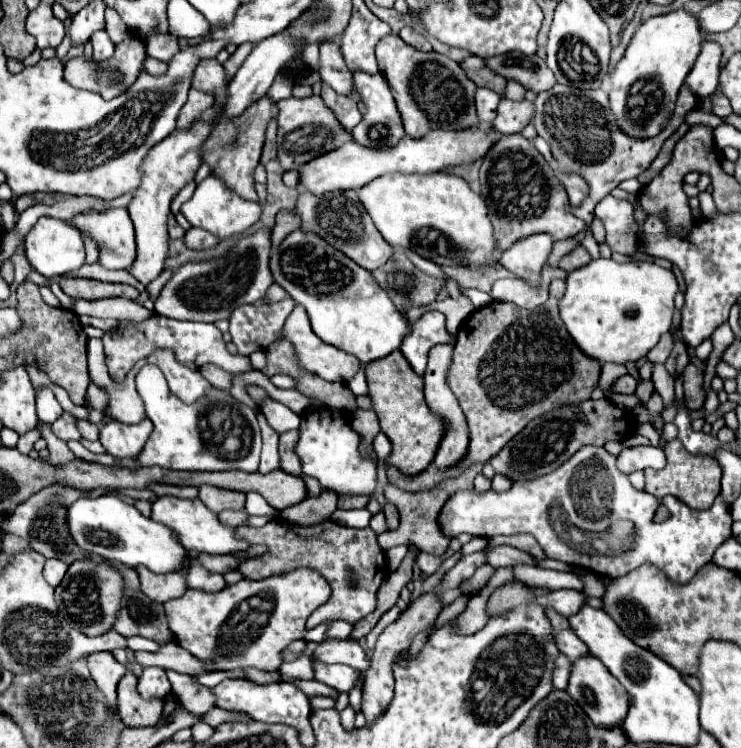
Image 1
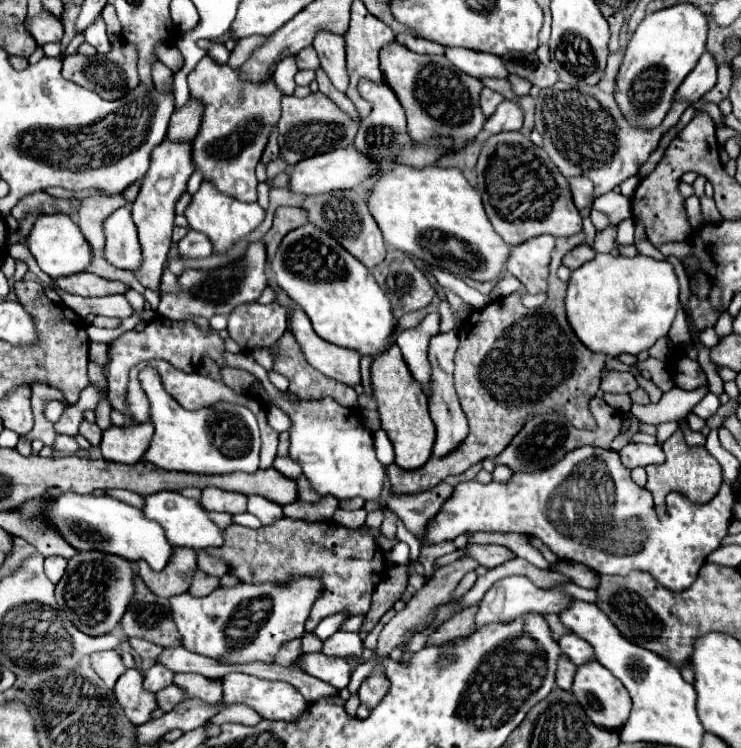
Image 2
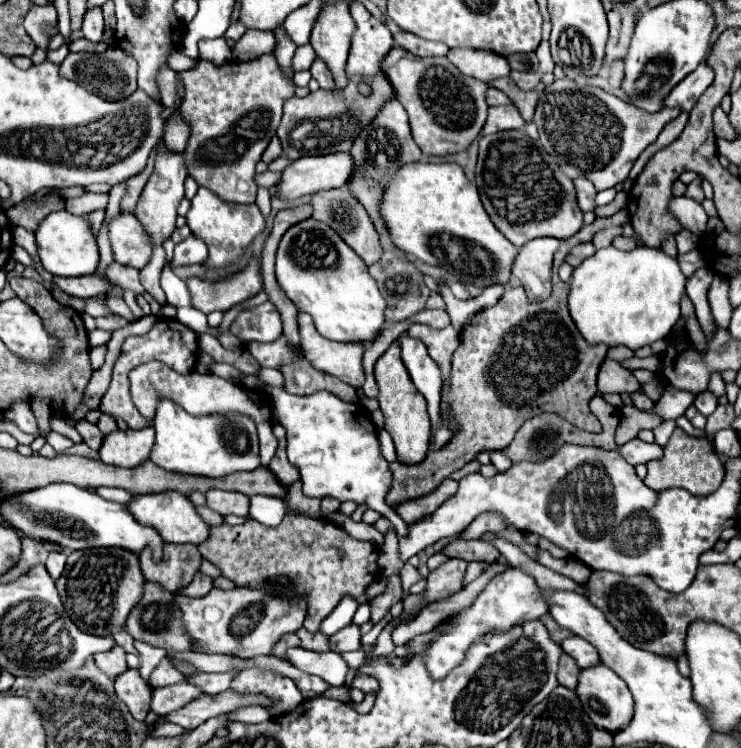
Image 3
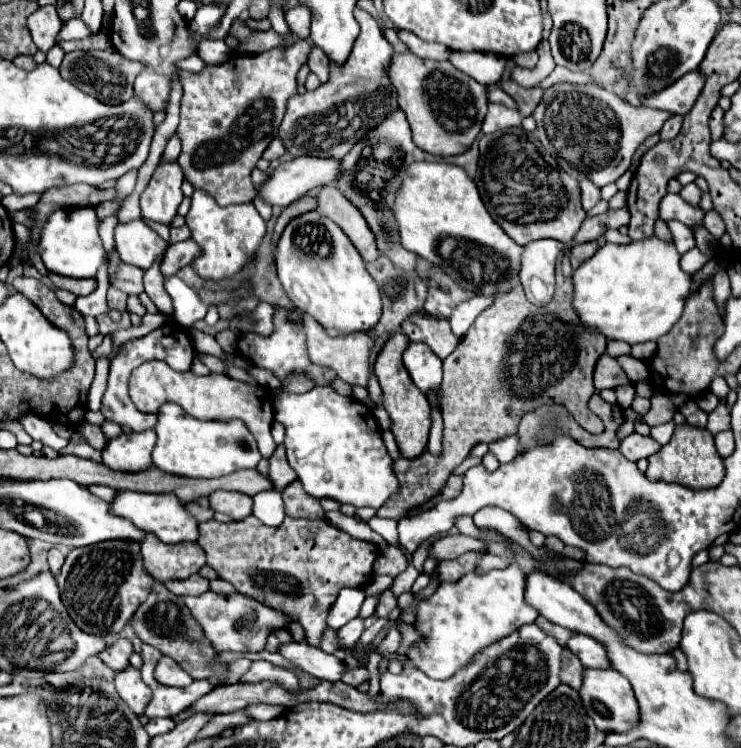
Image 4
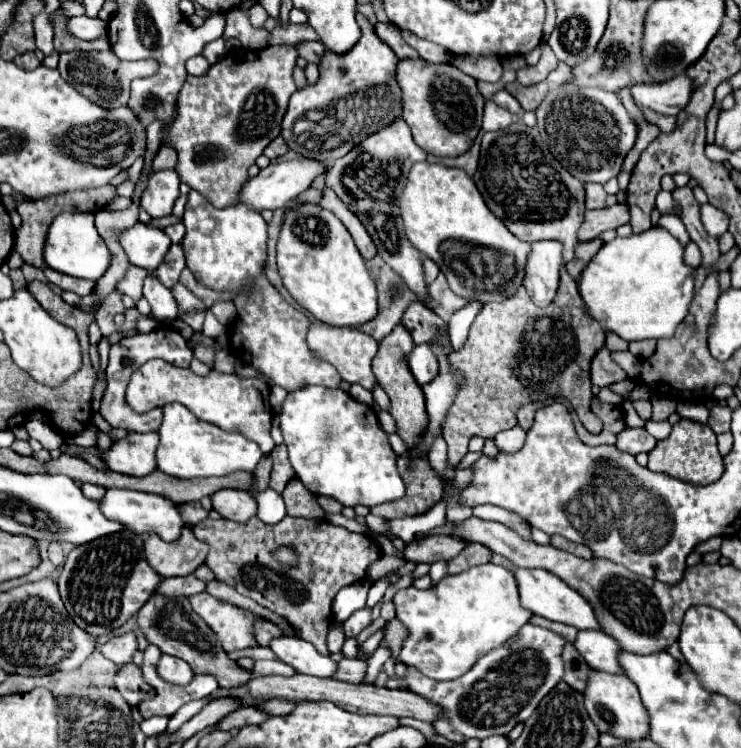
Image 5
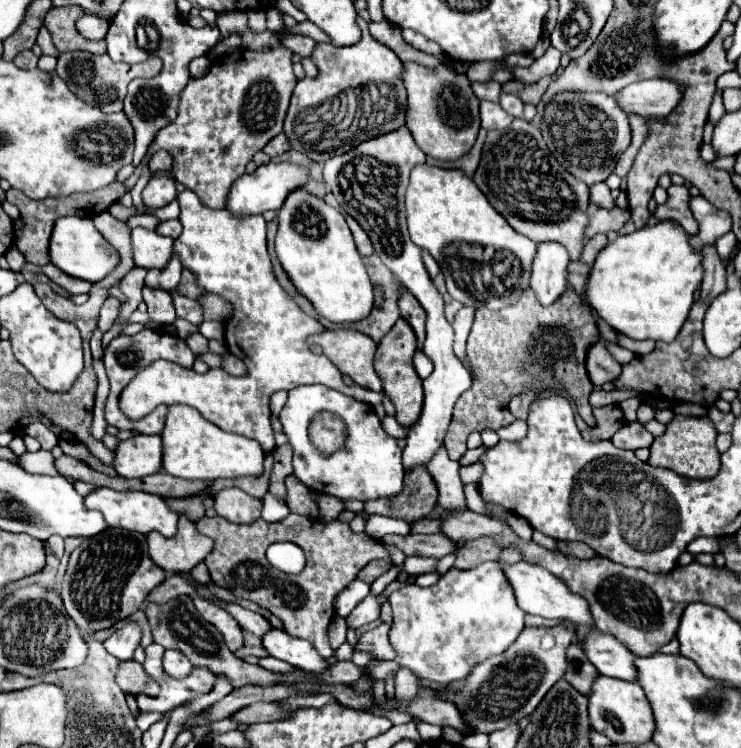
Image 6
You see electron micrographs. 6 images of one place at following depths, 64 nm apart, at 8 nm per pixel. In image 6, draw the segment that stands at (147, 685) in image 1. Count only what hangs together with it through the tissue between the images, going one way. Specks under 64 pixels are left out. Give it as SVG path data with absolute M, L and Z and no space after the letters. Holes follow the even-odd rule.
M166 650L166 654L164 654L164 670L172 678L186 678L188 672L192 670L192 664L190 664L190 660L186 656L182 656L182 652Z

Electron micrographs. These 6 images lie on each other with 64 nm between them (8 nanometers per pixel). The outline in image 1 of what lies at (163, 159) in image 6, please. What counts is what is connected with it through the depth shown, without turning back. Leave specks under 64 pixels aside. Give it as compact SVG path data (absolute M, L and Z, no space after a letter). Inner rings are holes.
M190 90L188 100L186 100L186 104L180 110L180 116L176 120L176 130L186 130L188 126L192 128L192 124L200 118L200 114L204 110L208 110L212 104L214 104L212 96L206 96L204 92L198 92L198 90Z

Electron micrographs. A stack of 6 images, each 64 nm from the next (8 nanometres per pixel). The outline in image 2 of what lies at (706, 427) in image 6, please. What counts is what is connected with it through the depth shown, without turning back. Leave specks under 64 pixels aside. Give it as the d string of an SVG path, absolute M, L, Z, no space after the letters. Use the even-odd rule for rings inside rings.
M680 428L662 444L662 448L666 454L664 464L646 466L646 472L648 472L646 488L652 492L658 517L662 519L666 515L665 497L670 490L682 492L684 496L688 496L692 502L698 502L698 504L712 500L712 496L720 490L720 484L724 480L718 460L704 446L688 446Z

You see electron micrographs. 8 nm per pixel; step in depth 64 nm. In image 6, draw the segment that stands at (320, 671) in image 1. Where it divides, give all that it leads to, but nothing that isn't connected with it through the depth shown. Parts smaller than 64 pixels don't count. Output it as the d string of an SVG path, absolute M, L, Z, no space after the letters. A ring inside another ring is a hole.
M270 628L268 634L262 636L262 646L270 656L280 658L304 672L324 672L328 668L328 662L314 650L308 640L290 636L280 628Z

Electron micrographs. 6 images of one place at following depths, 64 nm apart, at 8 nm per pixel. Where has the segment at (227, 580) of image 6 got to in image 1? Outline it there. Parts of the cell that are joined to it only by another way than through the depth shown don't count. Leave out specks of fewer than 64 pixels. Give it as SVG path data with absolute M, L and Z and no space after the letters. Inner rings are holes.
M270 520L262 528L238 526L234 528L236 538L248 542L248 546L264 544L268 552L256 558L248 558L246 550L236 552L234 556L242 556L238 572L248 580L264 580L268 576L276 576L296 568L312 568L320 572L330 588L332 594L328 602L324 602L316 612L308 618L306 628L314 628L326 620L348 620L358 622L366 614L370 614L376 606L376 590L384 582L386 576L386 558L384 550L376 542L376 534L372 528L348 528L326 520L316 526L298 526L286 520Z

